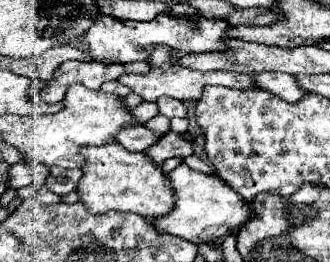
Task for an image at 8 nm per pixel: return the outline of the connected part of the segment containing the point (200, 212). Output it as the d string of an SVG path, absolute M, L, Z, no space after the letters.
M181 163L167 175L167 179L175 191L175 207L169 213L151 219L151 225L157 233L171 233L199 245L221 239L251 217L249 203L245 203L227 183L223 183L215 175L205 175Z

